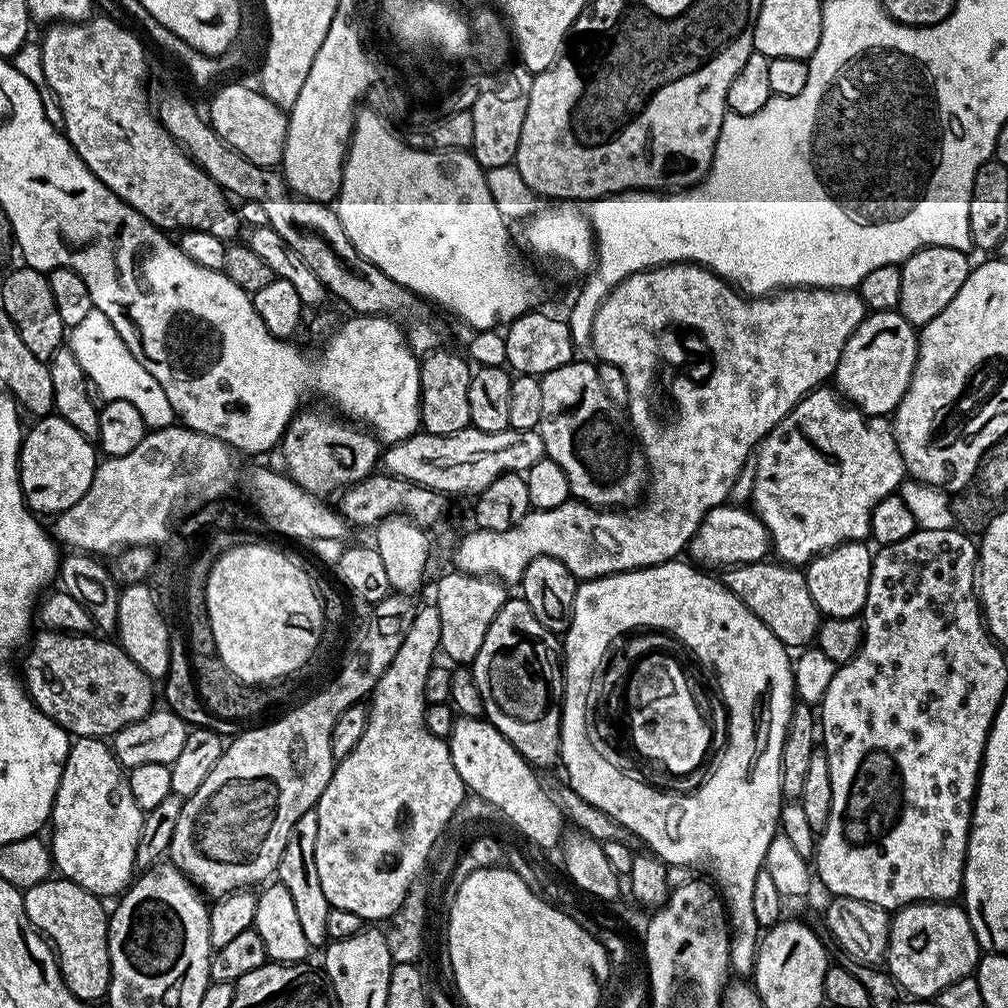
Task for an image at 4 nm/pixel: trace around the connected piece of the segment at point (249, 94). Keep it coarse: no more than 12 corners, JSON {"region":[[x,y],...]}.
{"region":[[255,87],[218,89],[206,116],[263,168],[284,159],[288,112]]}

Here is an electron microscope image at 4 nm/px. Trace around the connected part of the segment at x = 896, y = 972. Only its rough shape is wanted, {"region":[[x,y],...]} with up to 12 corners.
{"region":[[959,903],[891,917],[886,971],[919,1000],[973,975],[982,949]]}

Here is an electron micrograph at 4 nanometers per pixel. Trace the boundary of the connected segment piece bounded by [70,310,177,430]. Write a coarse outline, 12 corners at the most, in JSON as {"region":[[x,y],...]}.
{"region":[[95,310],[70,347],[105,401],[131,402],[145,429],[177,419],[154,374]]}

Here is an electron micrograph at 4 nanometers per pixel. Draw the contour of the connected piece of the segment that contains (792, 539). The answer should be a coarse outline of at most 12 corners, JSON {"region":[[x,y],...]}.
{"region":[[828,386],[760,441],[775,559],[870,533],[906,480],[896,433]]}

